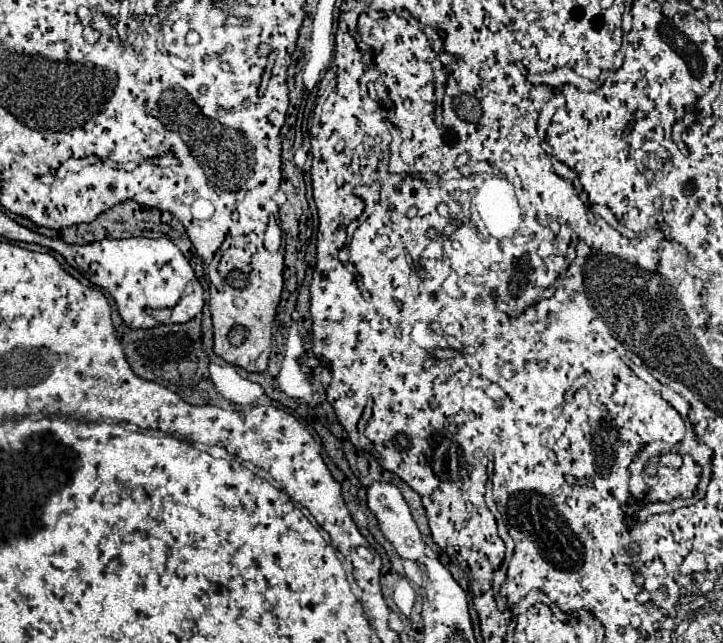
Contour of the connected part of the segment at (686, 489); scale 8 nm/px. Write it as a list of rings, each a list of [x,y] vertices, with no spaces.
[[[683,456],[681,468],[670,468],[659,463],[659,457],[652,457],[649,462],[656,466],[654,475],[644,475],[648,486],[645,500],[651,502],[673,502],[675,498],[691,498],[697,490],[701,468],[693,462],[691,456]]]

